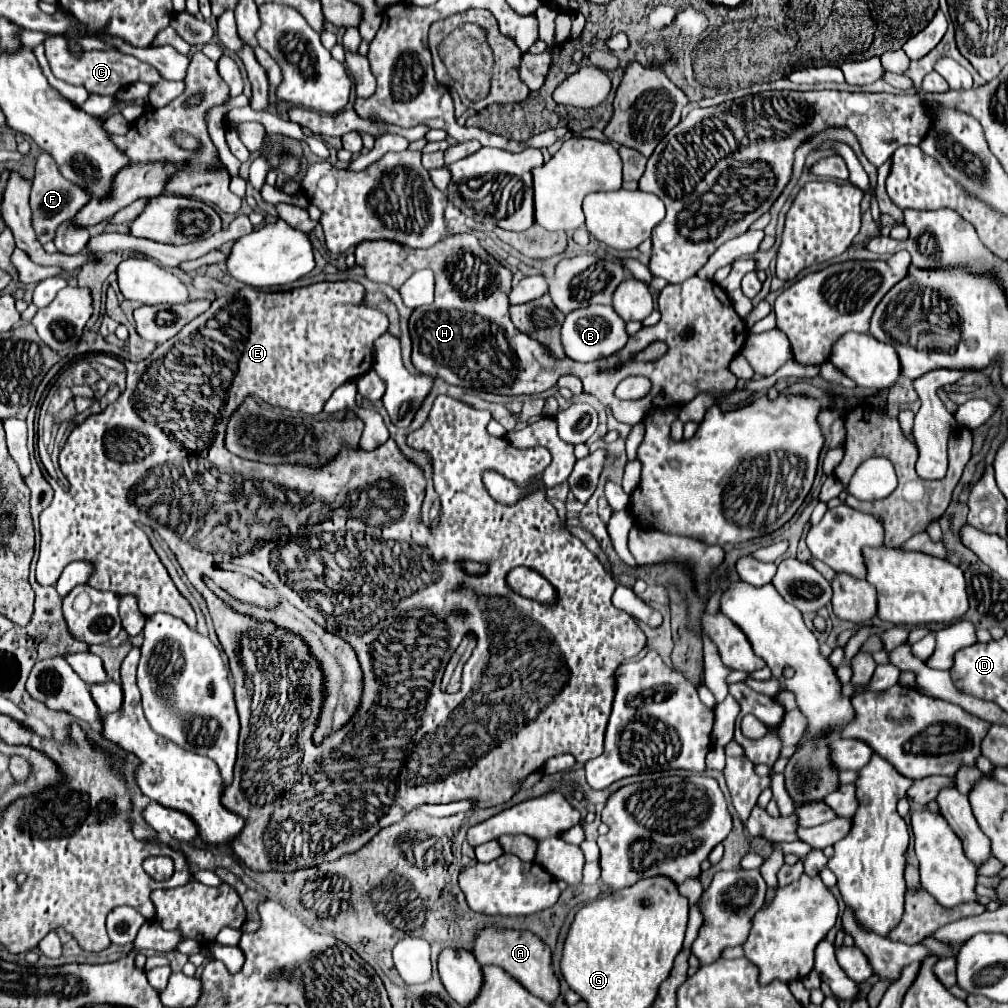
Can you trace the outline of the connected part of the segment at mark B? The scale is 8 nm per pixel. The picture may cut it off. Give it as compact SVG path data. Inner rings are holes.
M589 305L569 313L561 327L561 341L563 349L571 359L577 361L595 361L601 357L609 357L619 351L627 343L629 335L625 331L625 321L615 313L609 305Z

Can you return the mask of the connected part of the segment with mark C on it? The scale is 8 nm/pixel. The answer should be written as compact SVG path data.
M51 37L45 43L45 55L51 67L51 73L69 83L69 85L81 85L85 87L89 93L97 93L97 95L115 95L121 87L131 85L135 81L145 81L145 83L153 83L155 87L151 89L151 107L163 107L167 105L171 99L179 97L185 91L185 83L181 81L165 81L159 71L147 63L141 63L139 59L131 57L131 55L123 55L117 51L81 51L81 53L73 53L65 39L61 37Z

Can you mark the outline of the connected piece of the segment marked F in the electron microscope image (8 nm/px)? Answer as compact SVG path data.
M41 153L39 161L37 161L37 169L35 169L35 179L33 179L33 187L31 187L31 223L35 229L35 235L41 243L53 241L53 231L57 229L59 223L63 223L65 219L71 219L79 213L79 209L89 201L89 195L85 195L85 191L81 191L81 187L67 183L67 179L63 179L57 171L57 165L49 159L49 155Z

